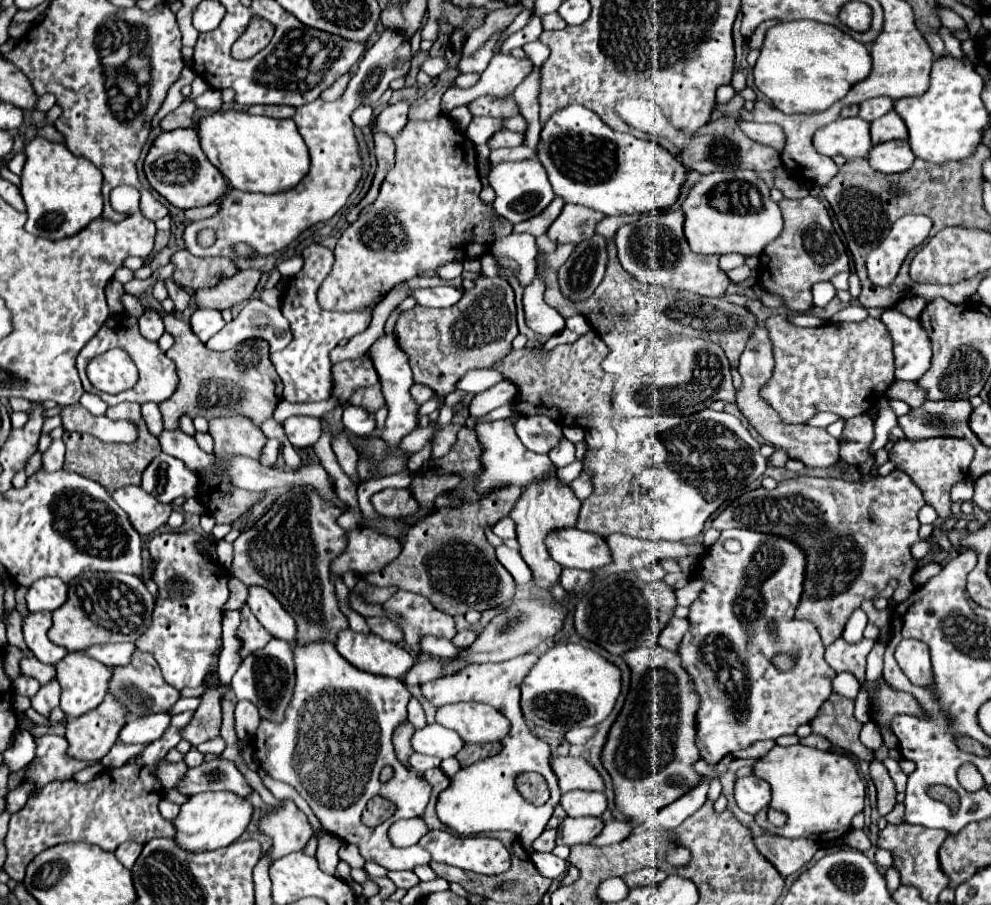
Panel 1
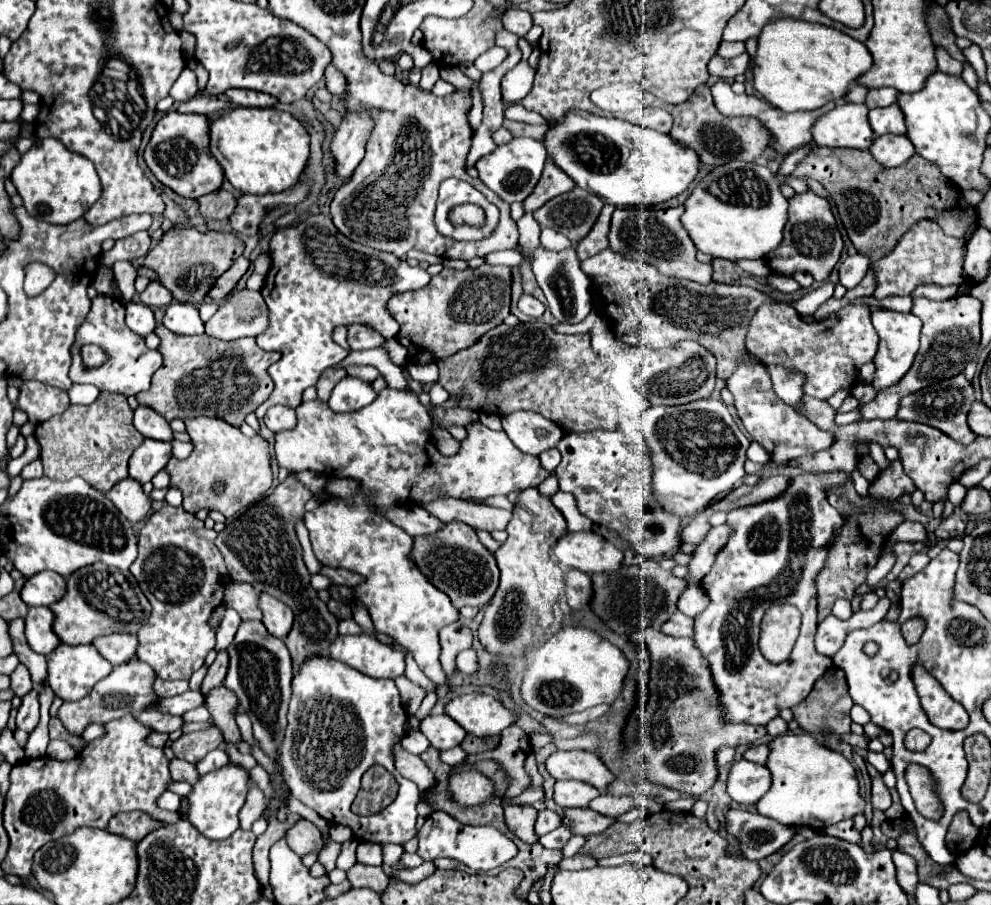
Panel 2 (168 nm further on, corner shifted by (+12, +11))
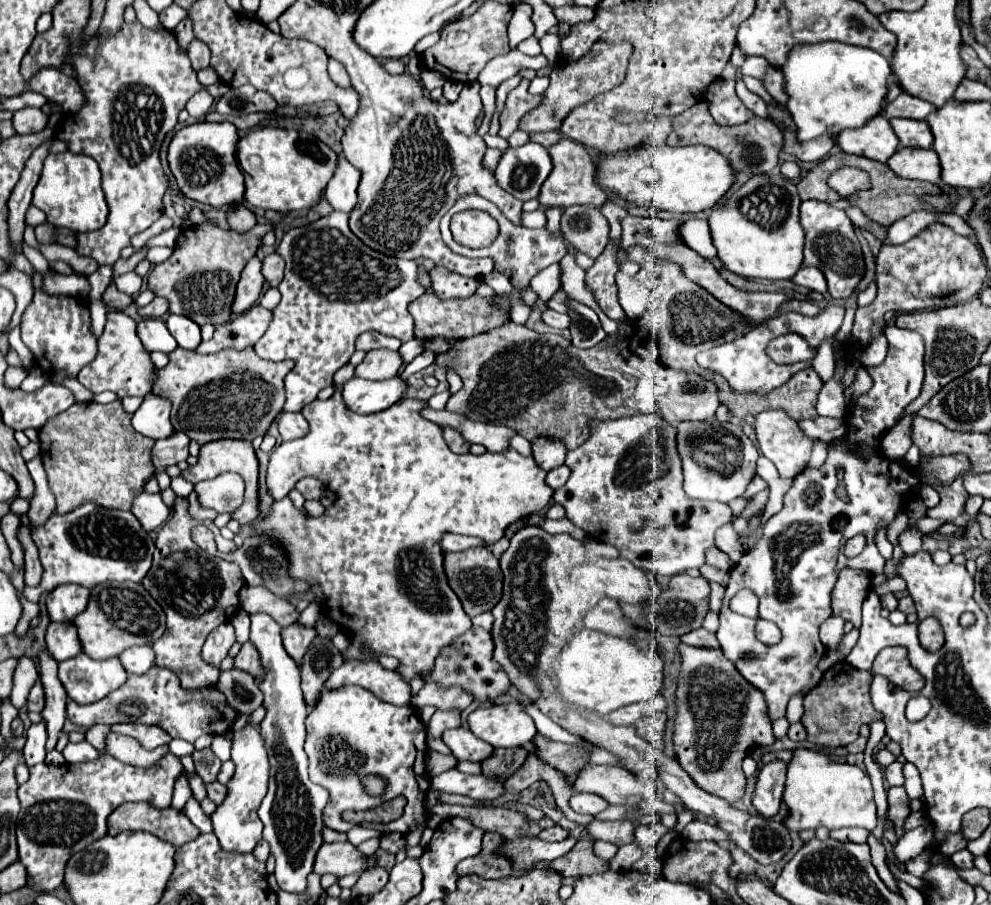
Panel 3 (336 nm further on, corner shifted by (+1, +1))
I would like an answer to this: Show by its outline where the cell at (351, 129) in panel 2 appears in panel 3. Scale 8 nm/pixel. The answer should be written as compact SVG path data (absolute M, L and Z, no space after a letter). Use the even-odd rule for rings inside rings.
M338 156L336 174L326 186L326 198L334 210L348 214L356 206L358 182L360 182L360 170L352 166L344 156Z

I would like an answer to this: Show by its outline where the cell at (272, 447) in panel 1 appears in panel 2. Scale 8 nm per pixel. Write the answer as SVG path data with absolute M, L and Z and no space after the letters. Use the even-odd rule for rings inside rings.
M329 214L307 216L277 230L269 242L269 256L271 270L261 290L269 308L269 326L255 342L263 350L281 352L281 360L269 368L275 390L255 410L259 420L275 404L297 408L303 390L315 386L325 368L348 355L331 338L337 326L371 324L387 340L395 338L399 324L387 310L389 298L399 292L423 288L431 278L423 268L411 266L389 252L349 240L335 228Z

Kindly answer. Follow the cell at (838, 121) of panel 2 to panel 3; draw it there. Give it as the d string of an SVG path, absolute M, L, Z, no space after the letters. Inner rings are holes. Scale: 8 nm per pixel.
M880 114L880 118L872 118L872 122L866 122L860 130L842 130L838 134L838 146L846 154L886 162L896 152L898 138L888 120Z

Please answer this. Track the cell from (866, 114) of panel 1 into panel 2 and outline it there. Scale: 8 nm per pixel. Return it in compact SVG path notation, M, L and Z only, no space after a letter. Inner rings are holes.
M875 88L875 90L869 90L867 94L867 106L869 108L883 108L883 106L891 106L891 104L897 104L897 98L899 98L901 92L897 92L895 88Z

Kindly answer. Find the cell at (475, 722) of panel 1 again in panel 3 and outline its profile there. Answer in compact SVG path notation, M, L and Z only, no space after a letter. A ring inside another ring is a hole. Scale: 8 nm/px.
M520 702L480 706L468 716L468 726L474 736L494 748L526 746L536 736L536 726Z

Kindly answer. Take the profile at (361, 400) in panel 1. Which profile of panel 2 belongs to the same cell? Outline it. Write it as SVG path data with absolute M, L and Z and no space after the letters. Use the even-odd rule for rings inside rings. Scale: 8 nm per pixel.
M347 366L347 374L357 376L365 382L373 382L379 376L379 370L375 366Z

